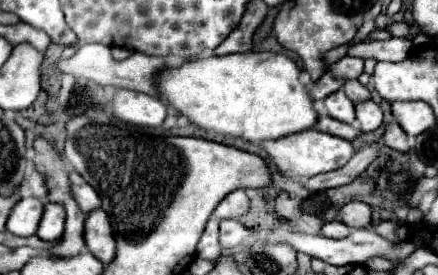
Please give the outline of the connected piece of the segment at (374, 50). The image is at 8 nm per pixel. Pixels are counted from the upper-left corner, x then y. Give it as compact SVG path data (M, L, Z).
M391 37L384 42L360 42L348 50L348 56L374 58L378 62L400 62L412 50L412 42L406 38Z

